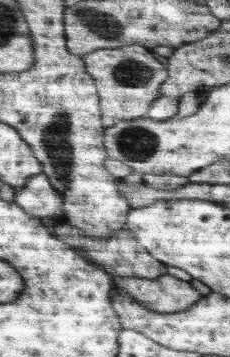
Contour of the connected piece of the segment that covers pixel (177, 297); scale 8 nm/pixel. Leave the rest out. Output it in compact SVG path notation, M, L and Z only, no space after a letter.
M168 274L154 280L134 277L119 277L113 280L115 288L123 288L123 292L131 294L135 302L161 314L187 312L187 308L193 308L193 304L203 298L189 281L177 280Z

